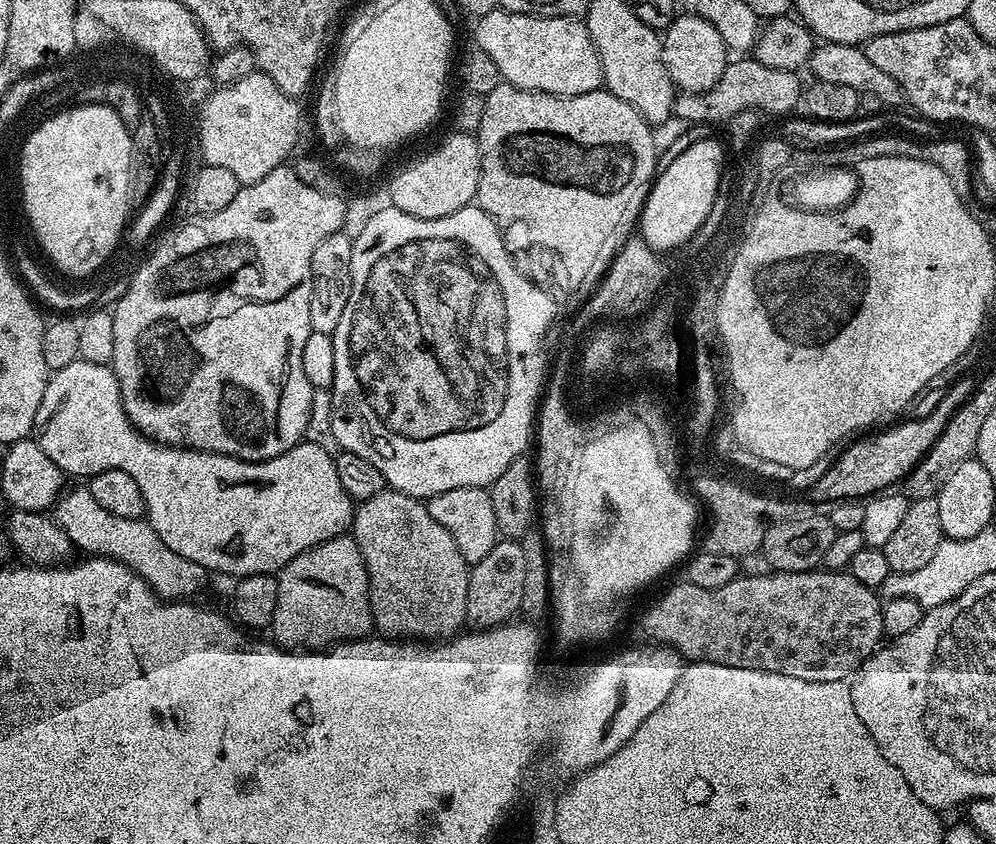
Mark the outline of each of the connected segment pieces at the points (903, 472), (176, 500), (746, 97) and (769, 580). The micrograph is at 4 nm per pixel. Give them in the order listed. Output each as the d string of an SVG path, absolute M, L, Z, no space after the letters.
M960 380L925 416L917 420L904 420L877 436L865 435L865 440L857 439L830 466L829 470L814 482L810 489L813 501L831 500L860 500L871 498L893 486L899 485L919 466L921 460L936 443L939 435L946 429L951 416L969 400L976 391L977 381Z
M78 359L70 362L70 366L55 369L48 377L46 394L42 394L42 406L38 406L34 432L46 458L50 458L50 462L58 465L69 477L87 478L102 470L126 470L126 474L130 474L130 478L134 478L134 482L138 482L138 486L142 490L146 519L158 534L158 538L162 538L162 542L166 542L166 546L170 546L170 550L174 550L174 554L182 554L182 558L190 558L190 562L198 562L198 566L207 568L212 574L216 574L216 571L225 572L226 575L232 576L231 578L266 574L267 572L279 574L291 560L298 558L298 554L302 554L330 538L345 535L352 527L354 501L351 496L346 494L342 482L338 482L338 470L333 453L322 450L322 446L301 442L290 450L286 450L286 454L278 454L278 458L239 460L233 456L200 452L196 448L169 448L166 444L157 444L156 441L143 436L130 422L130 418L122 406L118 378L107 364L94 364Z
M736 58L726 66L722 78L705 92L680 92L672 107L675 119L685 120L685 125L723 125L727 120L742 111L755 109L760 114L769 112L772 116L783 117L797 107L802 91L801 77L795 72L770 70L755 58Z
M767 570L761 576L741 574L734 582L726 582L726 586L718 586L718 590L702 590L702 586L694 586L687 582L676 584L665 596L660 596L644 612L644 632L649 641L660 646L667 646L688 662L710 662L722 666L738 666L746 670L766 670L770 674L790 674L790 678L802 678L806 682L838 682L847 681L855 676L860 664L866 662L885 639L882 626L882 600L873 589L862 586L858 578L851 576L847 570L813 570L810 572L777 572Z

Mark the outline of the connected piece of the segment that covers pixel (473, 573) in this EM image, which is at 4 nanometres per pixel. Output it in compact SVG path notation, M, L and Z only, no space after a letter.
M497 539L494 550L482 558L482 562L471 565L468 569L469 593L466 594L467 623L473 629L496 628L507 624L512 615L520 612L522 594L526 586L526 554L520 540Z

